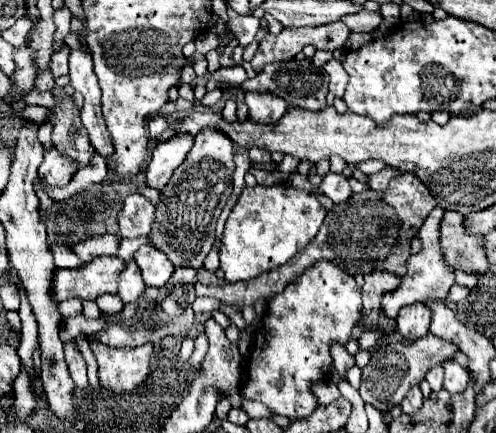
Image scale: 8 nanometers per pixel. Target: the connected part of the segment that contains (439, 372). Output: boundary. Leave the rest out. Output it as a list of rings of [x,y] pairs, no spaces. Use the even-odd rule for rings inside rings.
[[[435,366],[435,368],[431,368],[429,372],[427,372],[427,376],[425,376],[425,380],[429,382],[429,386],[431,386],[431,390],[441,390],[441,384],[443,384],[443,368],[441,366]]]

